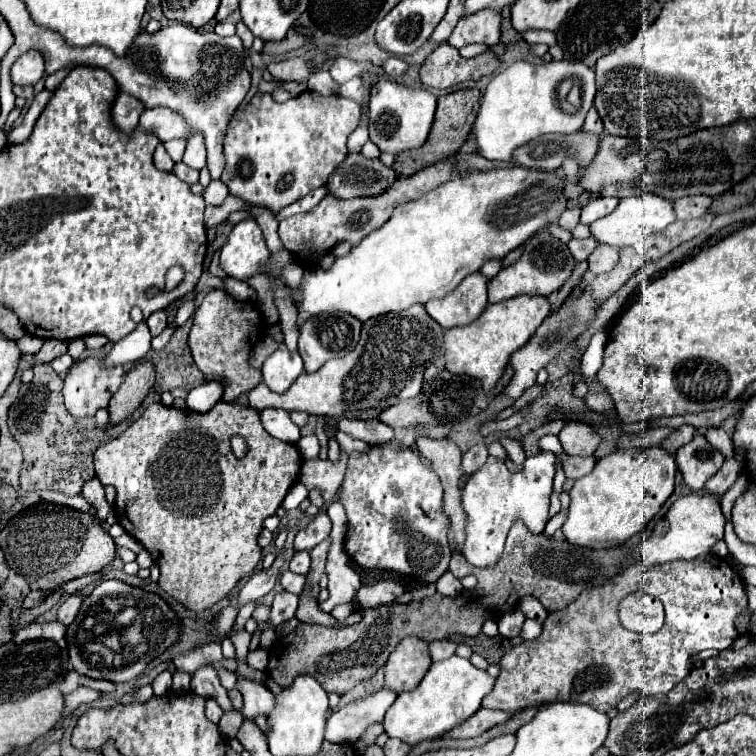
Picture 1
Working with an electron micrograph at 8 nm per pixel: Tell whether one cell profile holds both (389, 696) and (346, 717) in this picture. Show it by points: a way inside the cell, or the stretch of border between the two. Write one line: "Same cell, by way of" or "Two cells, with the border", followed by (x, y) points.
Same cell, by way of (367, 707)

